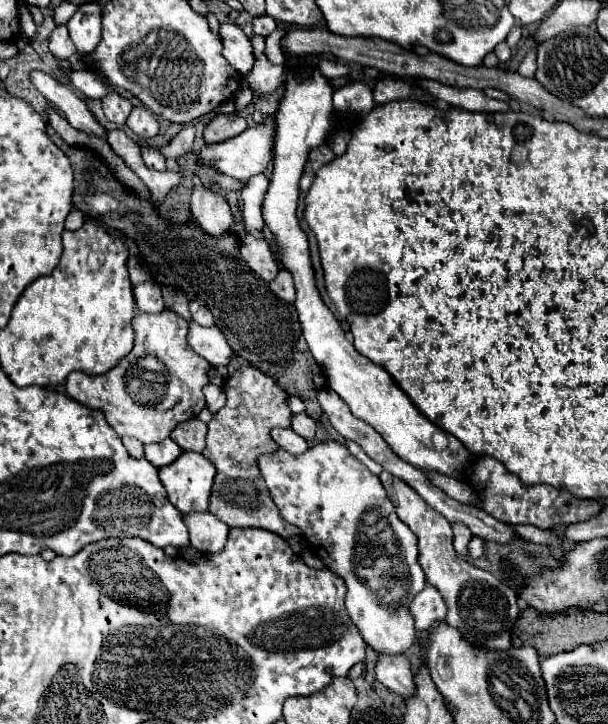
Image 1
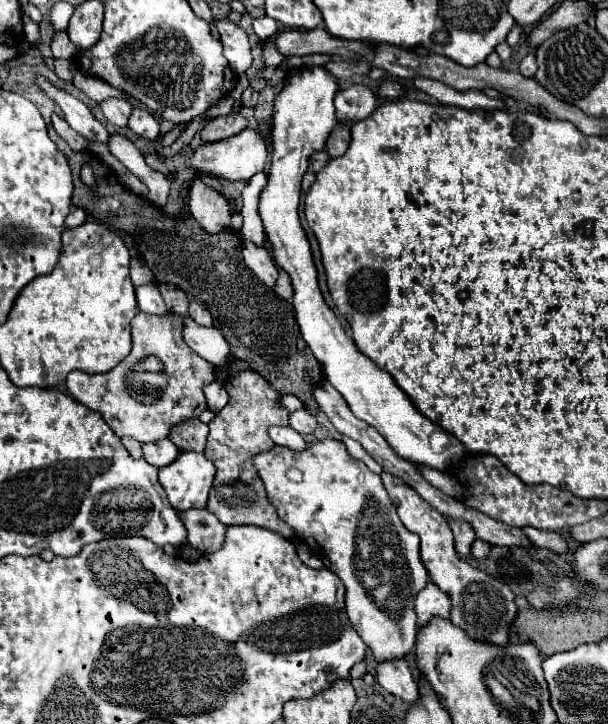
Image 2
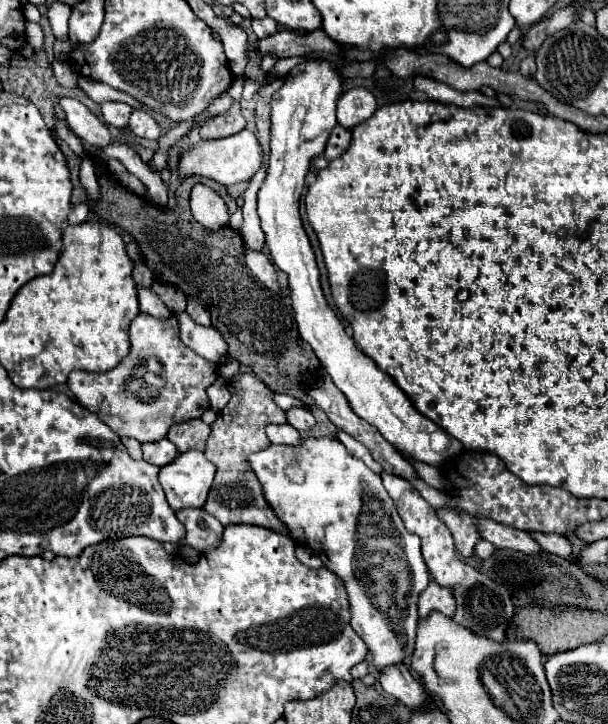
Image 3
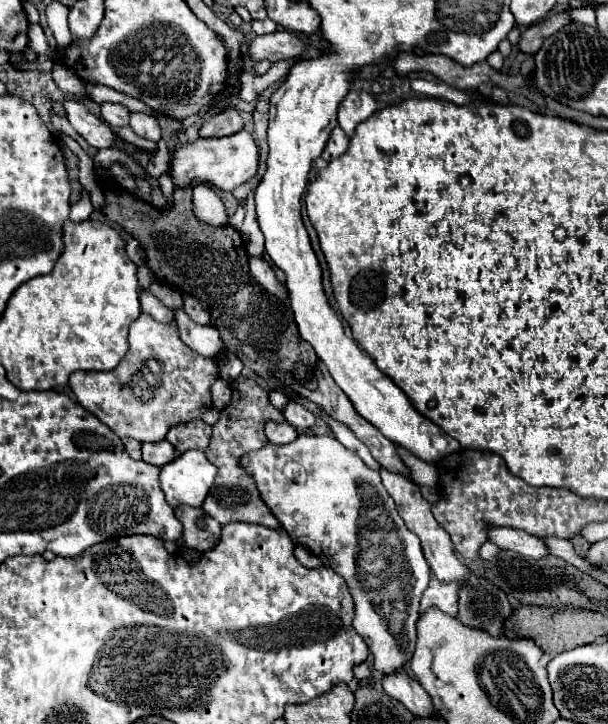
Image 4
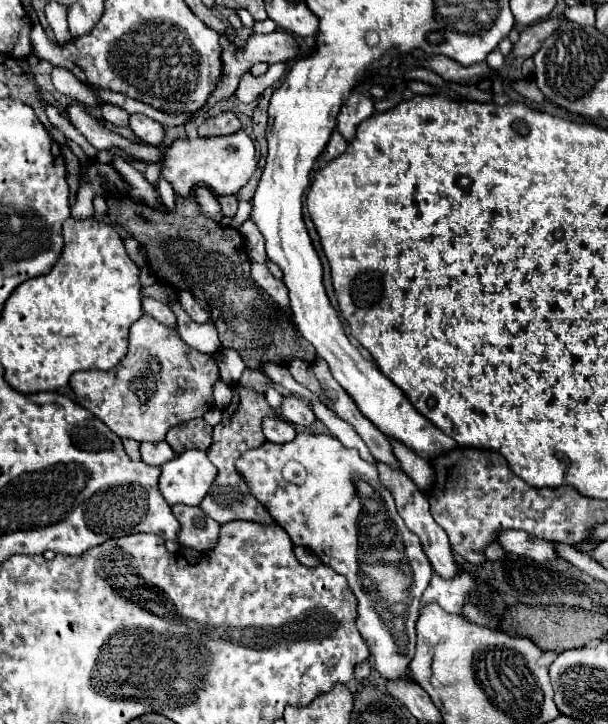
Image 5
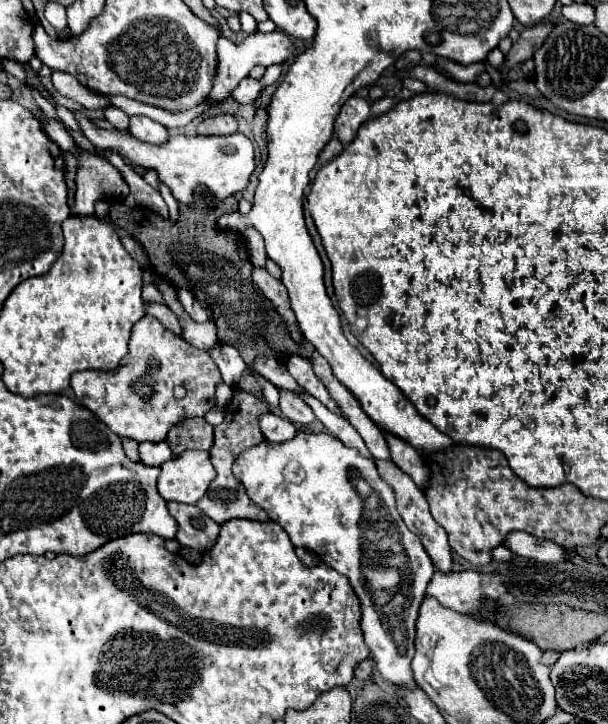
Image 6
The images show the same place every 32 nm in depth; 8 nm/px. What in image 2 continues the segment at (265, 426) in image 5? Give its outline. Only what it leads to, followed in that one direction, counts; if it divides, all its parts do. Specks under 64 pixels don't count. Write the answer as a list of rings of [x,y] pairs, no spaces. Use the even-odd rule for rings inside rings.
[[[270,426],[268,436],[278,446],[286,446],[290,450],[304,448],[304,438],[298,432],[294,432],[294,428],[290,428],[290,426]]]

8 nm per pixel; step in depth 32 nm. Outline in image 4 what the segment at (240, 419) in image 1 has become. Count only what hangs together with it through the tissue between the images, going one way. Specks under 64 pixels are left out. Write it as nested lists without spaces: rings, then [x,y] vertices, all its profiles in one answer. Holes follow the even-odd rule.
[[[236,380],[230,388],[232,388],[232,400],[220,412],[220,420],[212,426],[212,440],[210,446],[206,448],[206,456],[218,468],[218,474],[206,500],[202,502],[202,510],[214,520],[218,520],[220,524],[250,522],[250,524],[262,524],[268,528],[282,530],[282,526],[278,524],[278,520],[274,520],[274,516],[270,516],[270,510],[262,504],[262,500],[258,500],[258,492],[254,492],[254,484],[250,484],[250,476],[246,476],[242,468],[238,468],[238,460],[246,452],[258,450],[268,444],[264,436],[266,420],[284,422],[284,416],[268,402],[268,392],[260,388],[254,380]]]

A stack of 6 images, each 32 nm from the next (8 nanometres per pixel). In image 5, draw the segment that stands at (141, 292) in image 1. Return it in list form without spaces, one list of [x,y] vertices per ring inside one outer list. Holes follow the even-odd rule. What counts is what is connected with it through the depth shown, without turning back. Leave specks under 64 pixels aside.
[[[144,298],[144,300],[142,300],[142,306],[144,306],[144,312],[146,312],[146,314],[154,316],[154,318],[156,318],[158,322],[162,322],[164,326],[168,326],[168,328],[178,328],[176,316],[174,316],[174,312],[172,312],[166,304],[162,304],[162,302],[154,300],[154,298]]]

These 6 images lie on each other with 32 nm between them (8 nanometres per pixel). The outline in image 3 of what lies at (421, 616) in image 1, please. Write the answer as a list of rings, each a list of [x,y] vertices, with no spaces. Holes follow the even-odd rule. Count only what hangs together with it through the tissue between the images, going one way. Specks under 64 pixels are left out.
[[[430,580],[428,588],[422,592],[418,602],[420,616],[428,616],[432,610],[442,612],[444,616],[454,616],[454,610],[456,610],[452,588],[440,586],[436,580]]]

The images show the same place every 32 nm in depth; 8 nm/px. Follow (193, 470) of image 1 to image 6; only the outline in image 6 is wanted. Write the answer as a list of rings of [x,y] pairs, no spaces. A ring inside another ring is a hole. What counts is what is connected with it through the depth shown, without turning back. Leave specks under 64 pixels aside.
[[[186,450],[162,464],[158,492],[164,496],[164,500],[196,504],[206,494],[214,478],[216,470],[210,462],[210,454]]]

